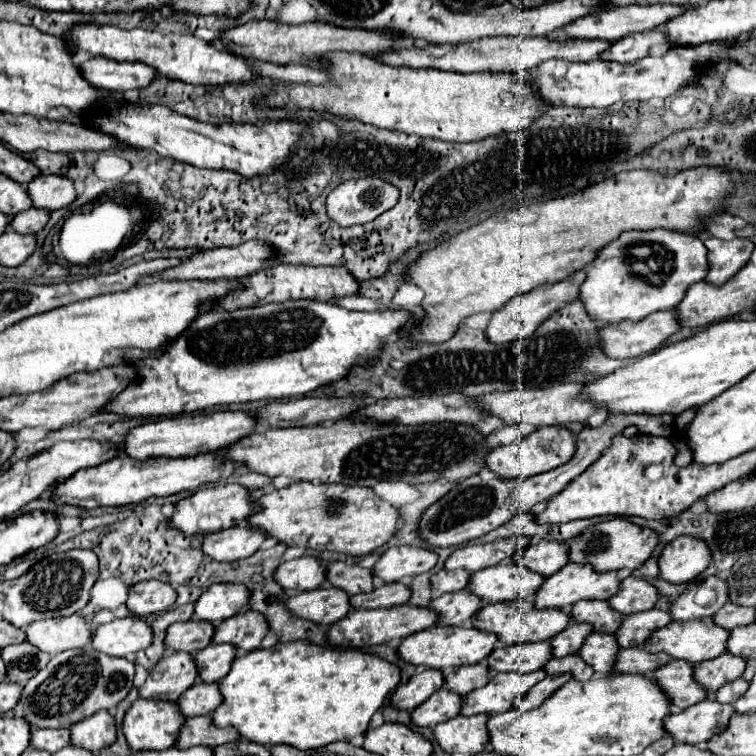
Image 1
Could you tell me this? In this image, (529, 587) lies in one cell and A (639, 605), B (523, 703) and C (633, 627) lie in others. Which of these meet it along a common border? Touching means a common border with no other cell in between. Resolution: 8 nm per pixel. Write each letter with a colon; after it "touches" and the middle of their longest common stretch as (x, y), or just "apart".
A: apart
B: apart
C: apart

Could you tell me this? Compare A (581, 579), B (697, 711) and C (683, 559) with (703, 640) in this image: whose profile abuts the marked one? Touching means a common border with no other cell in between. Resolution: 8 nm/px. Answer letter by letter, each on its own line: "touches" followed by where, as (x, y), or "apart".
A: apart
B: apart
C: apart

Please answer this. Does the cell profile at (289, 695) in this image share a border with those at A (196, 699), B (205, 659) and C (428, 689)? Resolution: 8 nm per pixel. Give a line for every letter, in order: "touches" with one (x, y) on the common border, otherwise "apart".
A: touches (219, 702)
B: touches (227, 670)
C: touches (389, 695)

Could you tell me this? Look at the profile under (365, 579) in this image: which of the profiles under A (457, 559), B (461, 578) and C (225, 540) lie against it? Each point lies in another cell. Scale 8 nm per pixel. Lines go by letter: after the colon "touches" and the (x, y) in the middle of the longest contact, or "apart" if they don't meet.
A: apart
B: apart
C: apart

